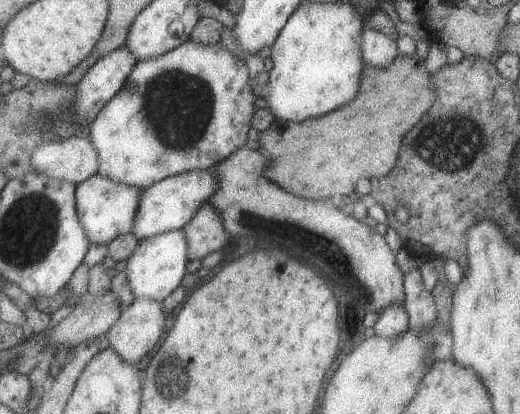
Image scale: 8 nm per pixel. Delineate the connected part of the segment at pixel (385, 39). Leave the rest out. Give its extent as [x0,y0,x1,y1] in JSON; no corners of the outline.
[360,28,398,69]

